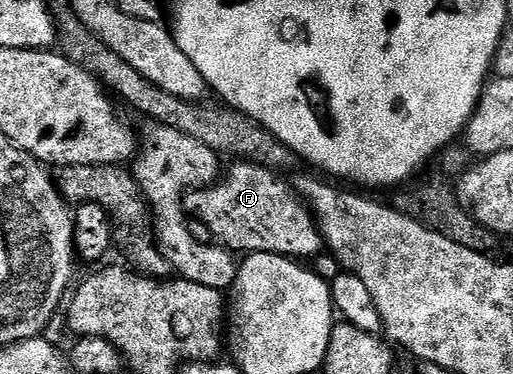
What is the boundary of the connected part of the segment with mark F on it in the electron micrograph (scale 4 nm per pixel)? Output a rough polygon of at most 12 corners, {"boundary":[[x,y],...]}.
{"boundary":[[238,161],[184,210],[234,253],[324,251],[306,200]]}

